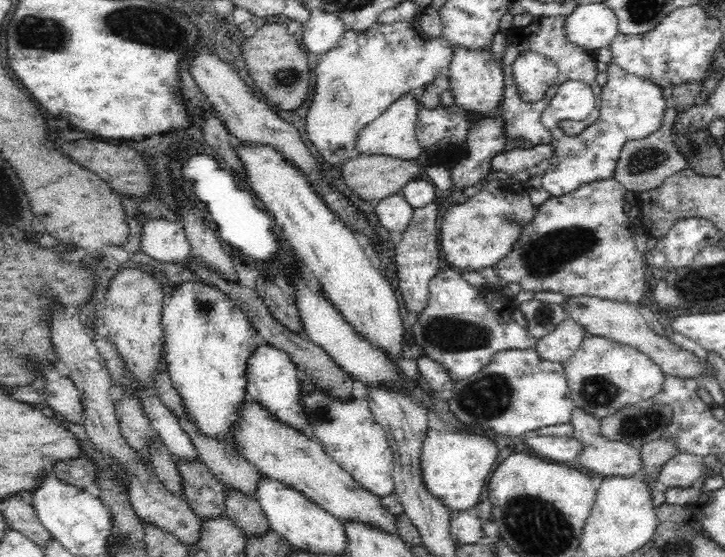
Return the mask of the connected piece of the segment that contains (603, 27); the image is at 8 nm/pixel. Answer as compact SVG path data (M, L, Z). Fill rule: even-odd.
M601 3L576 6L569 16L564 17L562 32L572 45L595 52L611 46L619 33L618 19L611 8Z

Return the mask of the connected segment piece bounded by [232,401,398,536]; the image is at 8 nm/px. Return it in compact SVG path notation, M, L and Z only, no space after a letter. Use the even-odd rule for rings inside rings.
M244 402L242 419L236 424L236 444L232 444L268 479L282 482L301 492L307 499L335 516L338 520L365 524L398 536L397 515L391 513L378 495L360 487L328 453L328 449L274 418L261 404Z

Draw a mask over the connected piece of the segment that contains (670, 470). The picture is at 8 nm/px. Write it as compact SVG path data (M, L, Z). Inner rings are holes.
M679 453L668 460L660 470L658 481L668 488L690 488L692 482L706 475L703 456L696 453Z

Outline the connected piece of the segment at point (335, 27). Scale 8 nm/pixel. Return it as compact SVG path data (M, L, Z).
M313 8L303 26L300 35L305 48L319 56L334 48L345 31L344 21L322 8Z

